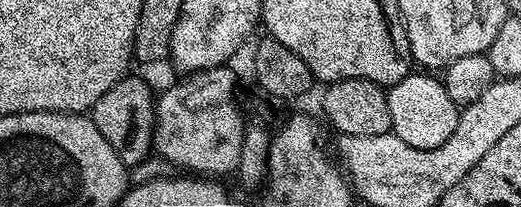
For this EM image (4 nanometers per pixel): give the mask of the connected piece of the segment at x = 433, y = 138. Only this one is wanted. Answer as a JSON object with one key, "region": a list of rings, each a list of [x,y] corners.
{"region":[[[413,71],[391,86],[387,94],[392,132],[398,139],[402,139],[402,143],[410,143],[410,147],[419,149],[433,149],[442,147],[442,143],[446,143],[446,139],[454,135],[454,127],[458,127],[460,109],[454,103],[454,99],[446,95],[446,87],[439,76],[429,75],[424,71]]]}

